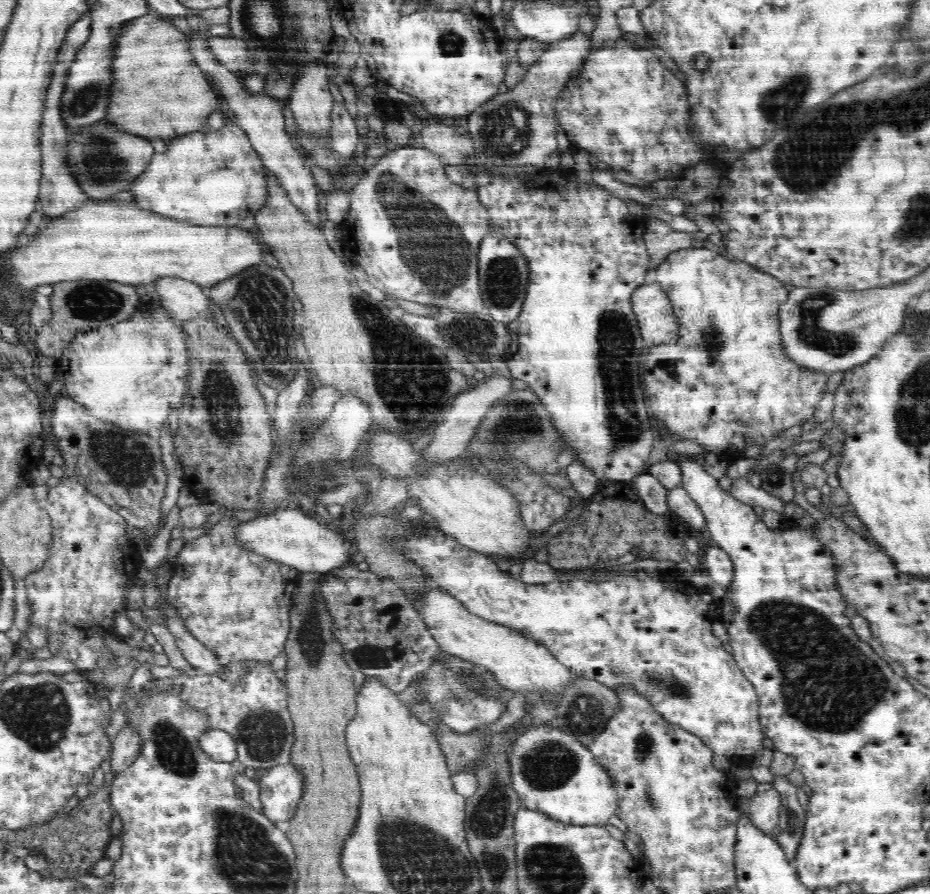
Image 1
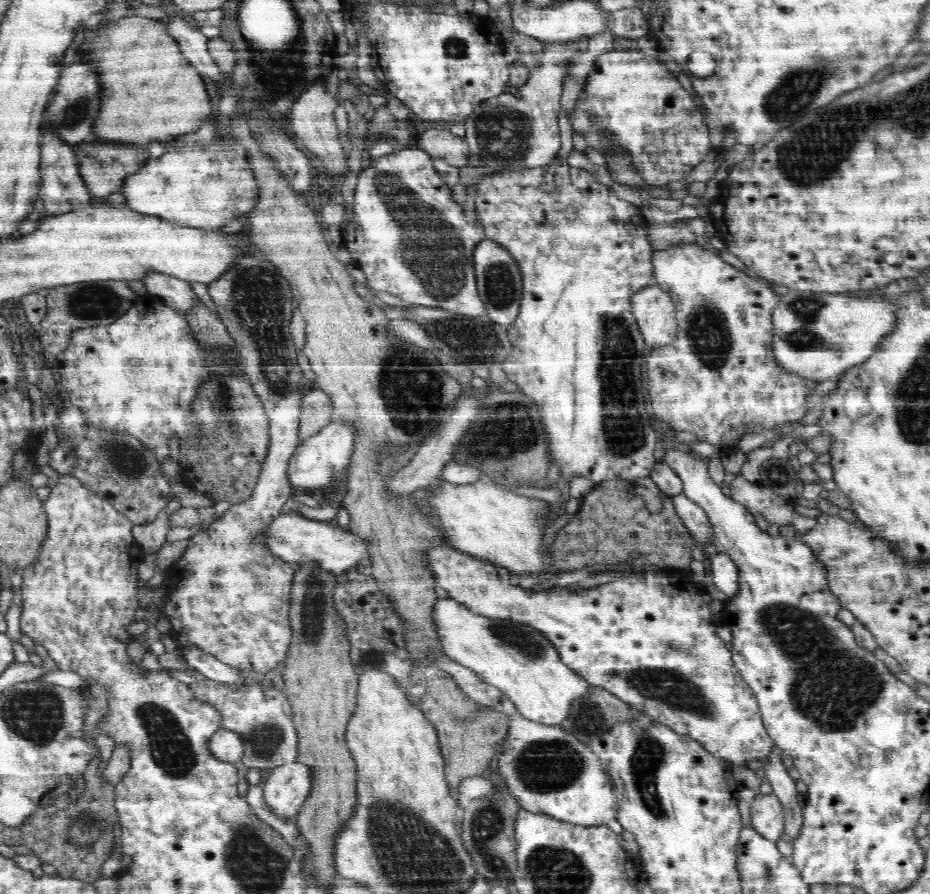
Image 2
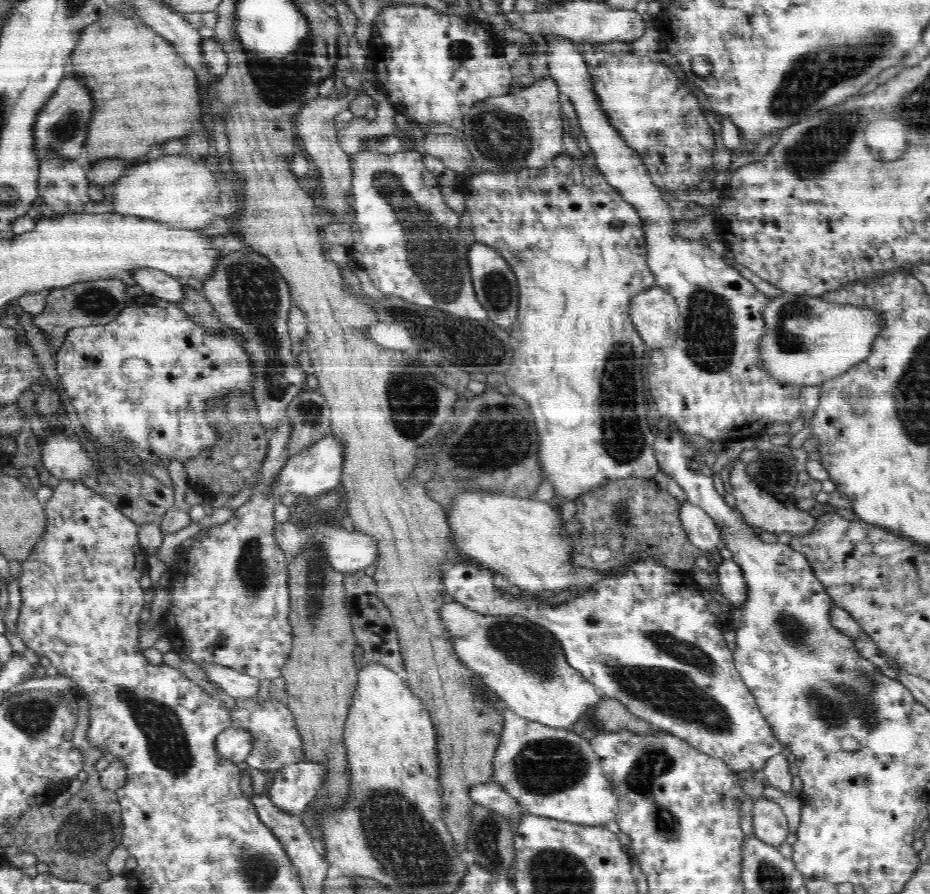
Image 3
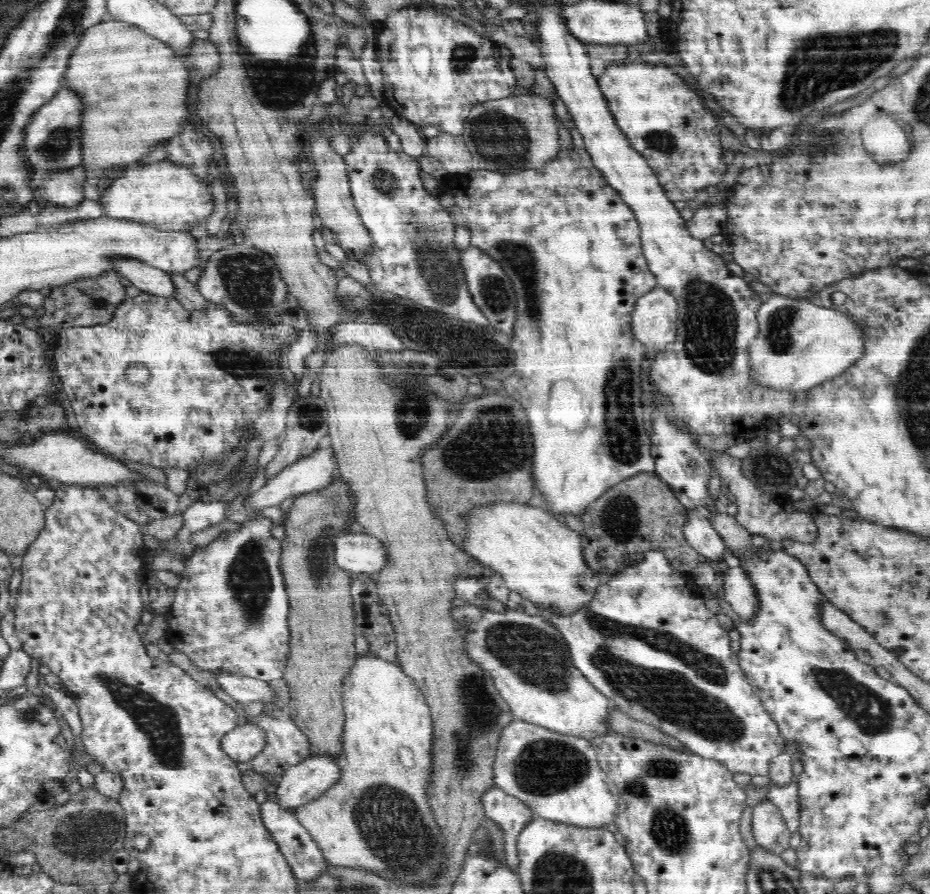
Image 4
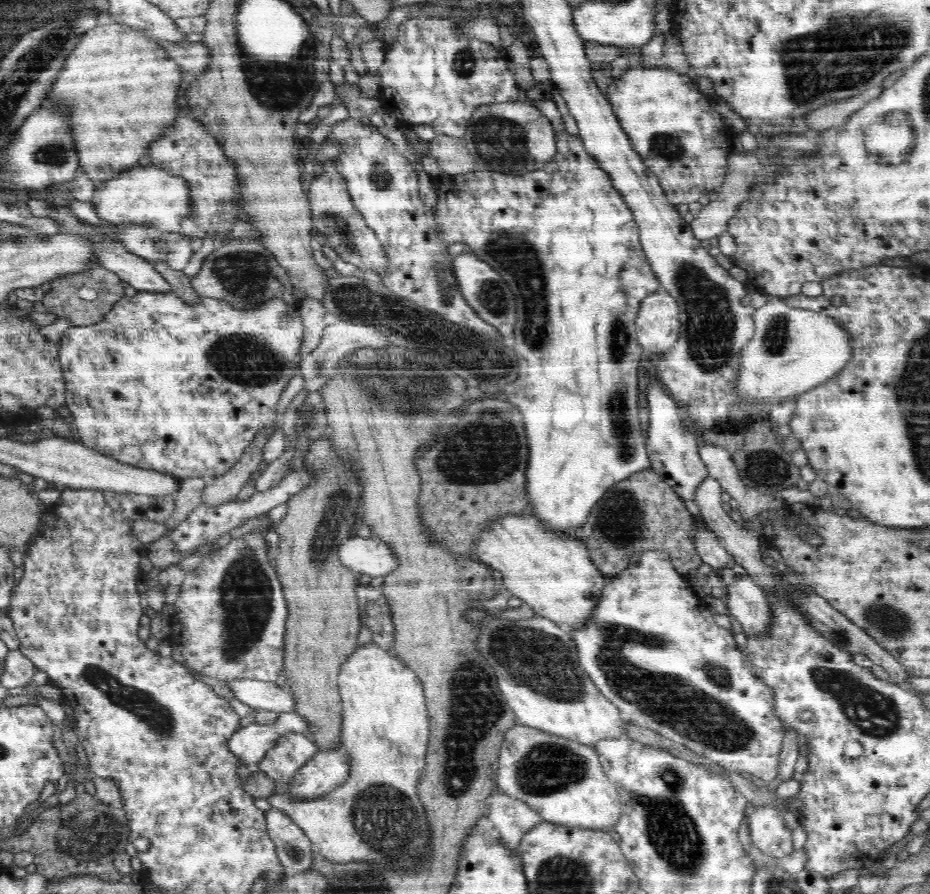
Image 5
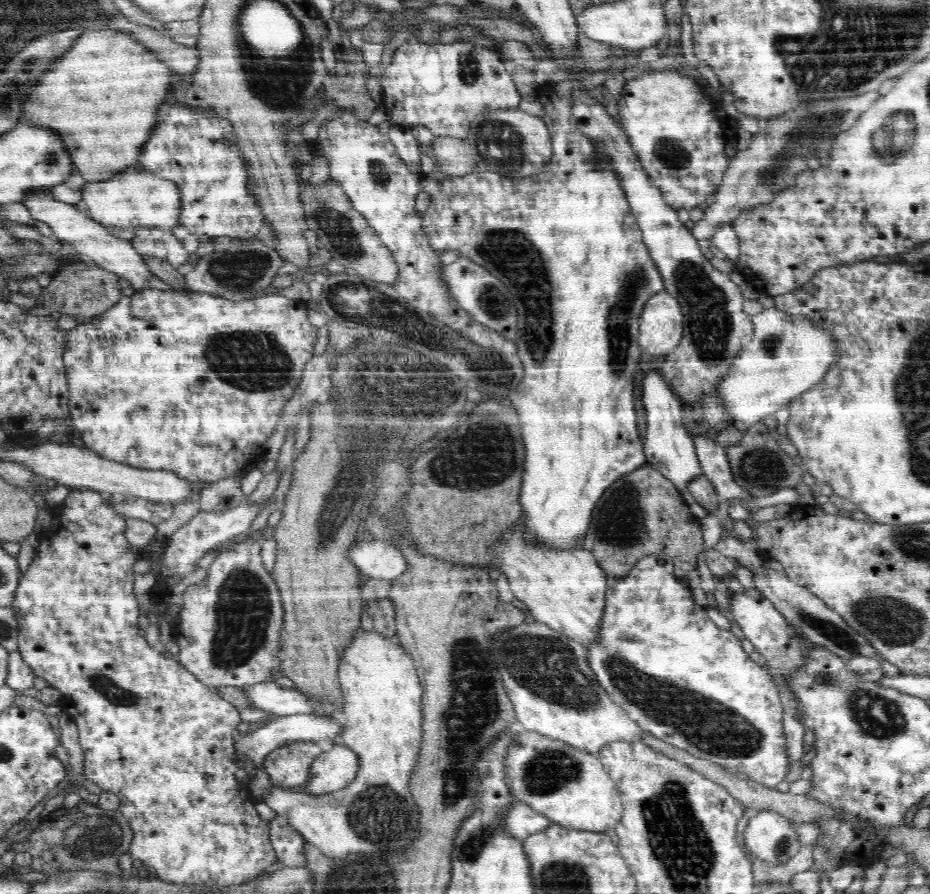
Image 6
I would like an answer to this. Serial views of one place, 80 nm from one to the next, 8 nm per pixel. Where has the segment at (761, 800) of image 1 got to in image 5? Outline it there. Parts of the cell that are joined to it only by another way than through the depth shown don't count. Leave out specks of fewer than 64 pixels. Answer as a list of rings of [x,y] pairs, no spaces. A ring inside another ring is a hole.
[[[770,806],[758,807],[747,823],[752,845],[770,858],[784,858],[794,852],[792,830],[786,826],[784,812]]]

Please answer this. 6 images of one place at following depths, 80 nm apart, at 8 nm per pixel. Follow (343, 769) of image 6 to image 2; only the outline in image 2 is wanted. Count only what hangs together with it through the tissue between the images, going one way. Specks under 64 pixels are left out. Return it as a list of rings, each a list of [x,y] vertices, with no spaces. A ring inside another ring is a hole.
[[[306,764],[274,767],[263,785],[264,800],[280,817],[296,819],[312,790],[312,771]]]

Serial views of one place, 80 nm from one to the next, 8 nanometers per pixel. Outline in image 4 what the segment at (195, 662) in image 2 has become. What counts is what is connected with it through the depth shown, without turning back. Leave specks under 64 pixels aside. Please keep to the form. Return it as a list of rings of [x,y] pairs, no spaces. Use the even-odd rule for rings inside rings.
[[[221,673],[215,676],[220,688],[227,692],[238,703],[248,705],[254,702],[274,702],[276,692],[268,682],[256,680],[250,676]]]

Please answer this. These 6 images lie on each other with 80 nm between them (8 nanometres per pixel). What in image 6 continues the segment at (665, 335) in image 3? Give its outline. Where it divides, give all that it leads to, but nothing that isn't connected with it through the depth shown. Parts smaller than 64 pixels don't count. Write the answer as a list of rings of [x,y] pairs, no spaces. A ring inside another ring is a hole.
[[[665,290],[648,300],[640,314],[639,345],[644,354],[670,354],[682,340],[680,303]]]

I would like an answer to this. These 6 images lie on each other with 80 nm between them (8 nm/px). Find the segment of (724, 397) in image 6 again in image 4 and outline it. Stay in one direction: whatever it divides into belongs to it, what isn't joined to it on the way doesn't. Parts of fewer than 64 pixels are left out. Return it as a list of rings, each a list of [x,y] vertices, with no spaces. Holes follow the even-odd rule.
[[[772,293],[764,298],[755,315],[759,331],[747,350],[749,377],[762,388],[794,393],[811,389],[842,374],[864,354],[863,332],[852,316],[839,310]]]

